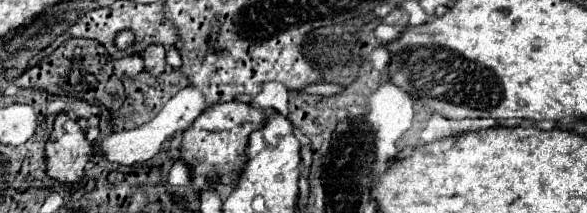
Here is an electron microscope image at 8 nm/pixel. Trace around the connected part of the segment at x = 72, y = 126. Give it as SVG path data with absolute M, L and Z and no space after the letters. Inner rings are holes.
M65 113L57 115L51 137L45 143L45 173L59 183L79 183L85 177L85 165L91 153L93 145L85 139L85 131L81 131L77 121L71 121Z

